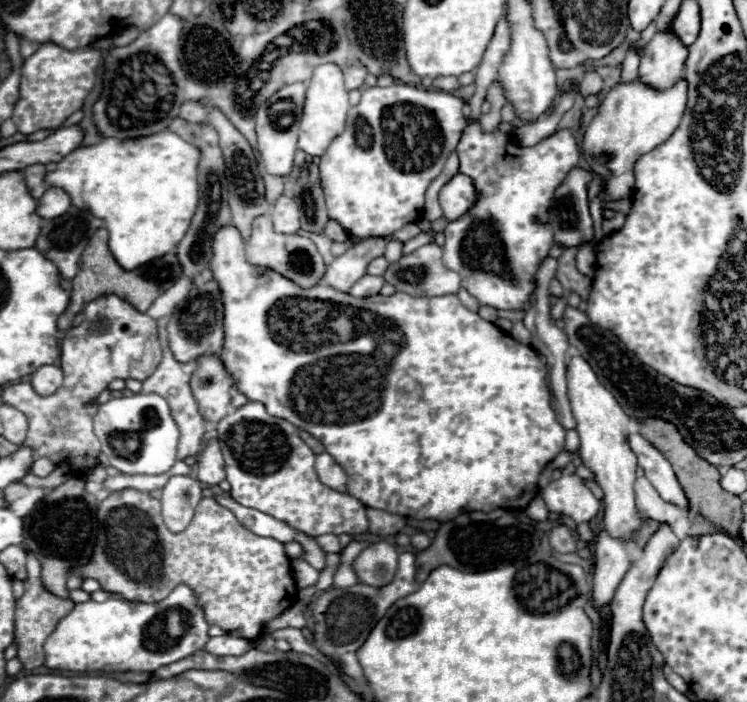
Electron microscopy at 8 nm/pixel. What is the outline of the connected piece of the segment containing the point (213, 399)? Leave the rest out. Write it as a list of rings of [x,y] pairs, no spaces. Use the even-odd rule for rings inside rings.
[[[216,354],[198,358],[198,366],[190,378],[192,394],[198,402],[198,410],[206,422],[220,422],[232,408],[232,390],[236,380],[226,370],[224,362]]]

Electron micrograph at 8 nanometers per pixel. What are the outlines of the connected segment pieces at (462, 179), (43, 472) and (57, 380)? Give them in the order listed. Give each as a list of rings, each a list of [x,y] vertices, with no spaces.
[[[456,174],[442,190],[440,190],[440,206],[444,210],[444,218],[448,222],[458,220],[466,214],[476,202],[476,188],[470,176]]]
[[[38,458],[38,460],[34,462],[34,466],[32,466],[32,472],[34,472],[36,476],[48,476],[52,470],[54,470],[54,464],[52,464],[50,458]]]
[[[42,366],[38,368],[32,378],[30,378],[32,388],[36,390],[36,394],[40,396],[48,396],[52,394],[60,384],[62,384],[62,370],[60,366]]]

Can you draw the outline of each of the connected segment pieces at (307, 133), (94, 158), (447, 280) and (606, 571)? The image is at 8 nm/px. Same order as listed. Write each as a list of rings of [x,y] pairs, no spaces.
[[[332,62],[316,66],[308,80],[304,112],[300,120],[298,148],[302,148],[310,156],[322,156],[326,152],[326,146],[332,142],[334,134],[340,134],[344,130],[348,110],[350,110],[350,102],[348,102],[348,90],[344,88],[342,68]]]
[[[162,130],[162,132],[156,132],[156,134],[150,134],[150,136],[140,136],[140,138],[124,138],[124,140],[118,140],[118,138],[104,138],[100,140],[98,144],[92,144],[92,146],[82,146],[82,148],[76,148],[74,152],[70,152],[68,156],[64,156],[58,164],[56,164],[56,170],[52,172],[46,172],[44,176],[44,182],[48,186],[54,186],[54,188],[62,188],[68,196],[70,196],[70,202],[80,208],[80,210],[88,210],[92,216],[104,220],[106,228],[108,228],[108,234],[110,234],[110,252],[114,254],[116,262],[124,268],[124,270],[134,270],[146,262],[150,262],[152,258],[158,258],[158,256],[164,256],[168,252],[174,252],[178,242],[184,238],[188,226],[190,226],[190,220],[194,216],[194,210],[196,210],[196,204],[198,204],[198,150],[194,150],[192,144],[188,144],[186,140],[182,140],[178,134],[170,132],[170,130]]]
[[[434,242],[404,254],[398,262],[390,264],[384,272],[384,280],[396,288],[396,292],[406,292],[410,296],[444,296],[456,294],[460,290],[460,278],[452,270],[446,270],[442,264],[442,248]]]
[[[606,530],[598,532],[594,544],[594,604],[598,608],[610,604],[628,568],[630,560],[626,542],[610,536]]]

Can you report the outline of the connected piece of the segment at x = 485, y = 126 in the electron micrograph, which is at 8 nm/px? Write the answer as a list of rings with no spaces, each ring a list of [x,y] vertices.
[[[490,110],[488,114],[484,114],[484,116],[480,116],[480,126],[482,126],[482,130],[484,132],[492,132],[500,122],[502,122],[502,118],[500,118],[500,112],[494,112],[494,110]]]

